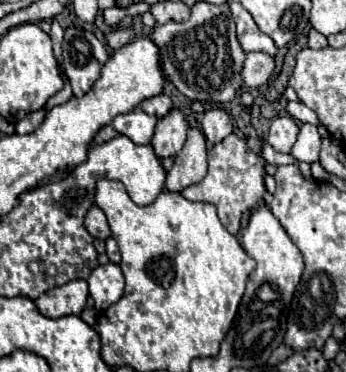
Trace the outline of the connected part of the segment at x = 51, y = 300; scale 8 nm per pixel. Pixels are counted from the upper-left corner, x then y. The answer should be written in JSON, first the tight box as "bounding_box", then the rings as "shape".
{"bounding_box":[34,279,88,319],"shape":[[[84,279],[68,281],[62,287],[54,287],[52,291],[38,297],[34,303],[42,315],[58,319],[64,315],[80,315],[86,307],[88,285]]]}

